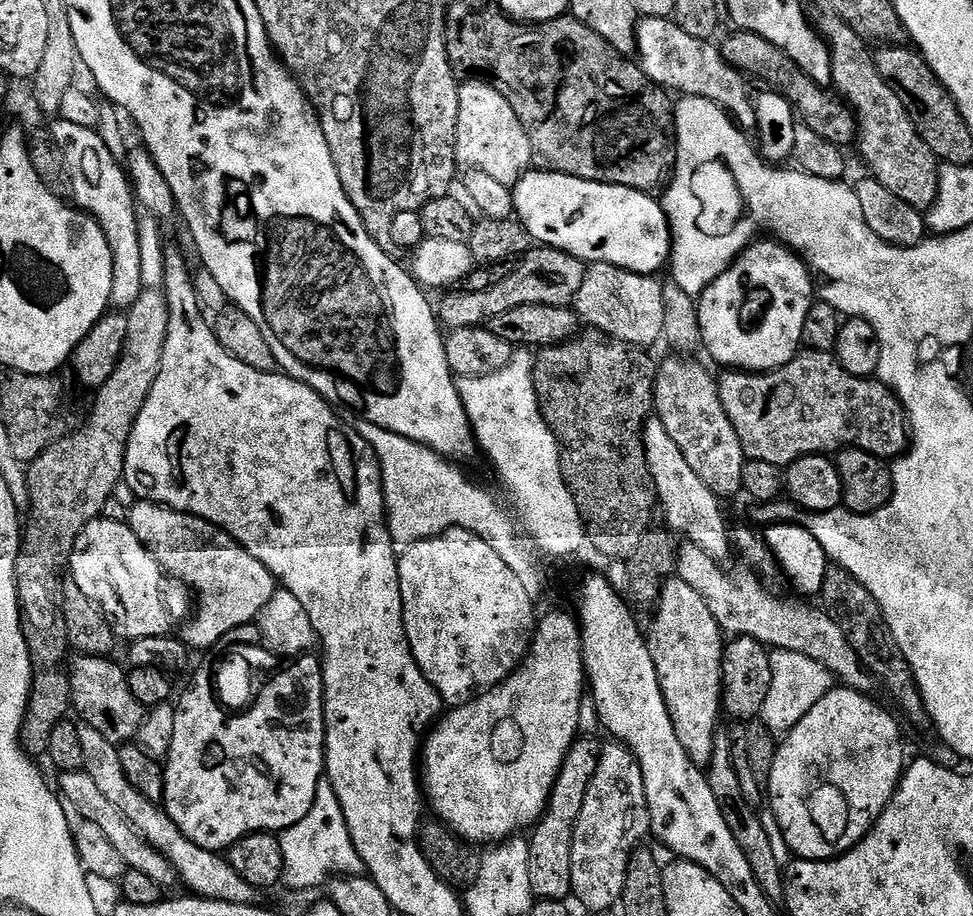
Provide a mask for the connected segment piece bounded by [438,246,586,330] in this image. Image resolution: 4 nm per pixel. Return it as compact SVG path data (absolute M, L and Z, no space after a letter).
M533 246L523 256L512 272L489 289L473 293L463 290L452 290L438 300L438 319L445 329L478 328L491 325L492 321L508 310L518 306L554 306L569 307L575 301L578 290L582 286L582 278L586 271L585 261L571 256L557 248Z

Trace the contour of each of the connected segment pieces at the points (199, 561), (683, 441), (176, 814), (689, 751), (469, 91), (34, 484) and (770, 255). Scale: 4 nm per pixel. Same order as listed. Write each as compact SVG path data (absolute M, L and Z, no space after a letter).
M140 498L129 508L127 525L150 549L152 557L160 563L160 567L169 577L177 576L186 587L196 591L196 613L182 633L182 639L189 649L215 649L220 640L230 634L230 630L253 623L266 606L266 602L270 602L270 598L278 591L278 581L271 570L262 566L262 562L258 562L258 558L246 551L229 532L223 532L217 524L212 524L209 520Z
M679 354L669 355L669 360L660 360L656 370L654 412L666 426L670 438L682 450L682 458L690 462L690 470L706 482L706 486L718 498L732 496L743 489L742 470L746 463L744 447L722 406L720 385L715 375L711 376L696 358Z
M305 654L263 685L268 698L276 692L276 744L264 736L268 732L268 708L264 704L243 719L224 720L214 712L208 690L208 673L203 667L195 669L192 689L175 705L176 717L172 725L172 745L164 764L164 799L162 807L171 820L198 846L211 852L223 853L243 836L255 832L279 834L310 814L318 782L325 775L324 762L324 670L315 655Z
M669 578L660 592L660 605L656 611L656 621L646 636L650 658L654 658L654 666L658 670L658 682L662 686L664 701L668 707L670 718L674 722L674 734L678 734L678 742L682 742L682 750L696 764L708 766L714 754L716 729L721 727L722 720L722 662L724 661L725 633L720 631L714 614L710 614L710 606L684 580Z
M468 80L460 84L458 94L458 126L456 127L457 165L477 168L498 182L514 186L534 164L532 143L510 102L492 84Z
M145 288L144 292L138 299L136 299L131 308L126 312L128 318L128 330L126 332L126 346L122 350L122 358L118 362L118 366L114 370L114 374L110 374L110 378L106 378L106 382L95 393L96 401L92 404L92 413L88 416L88 421L81 426L80 429L69 431L68 435L62 437L61 440L51 444L49 448L37 458L27 465L26 471L28 473L28 485L30 486L30 498L32 499L32 506L30 515L32 521L27 521L26 531L23 533L20 541L20 553L18 554L18 562L16 563L16 585L18 586L18 594L20 595L20 610L22 619L24 621L24 637L28 643L28 649L32 655L32 698L28 702L28 712L24 716L24 729L20 731L20 743L23 744L25 752L33 758L40 758L47 753L50 746L50 734L54 730L54 726L58 726L58 722L66 719L70 712L70 705L72 703L72 691L70 690L70 678L68 677L68 664L66 661L70 656L70 645L68 643L68 631L66 630L66 618L64 617L64 580L66 569L69 567L72 559L72 551L76 545L76 539L82 534L82 530L86 526L90 526L90 522L101 519L103 517L103 507L106 506L108 499L115 494L115 487L124 479L124 455L128 449L130 442L130 434L134 430L134 422L138 418L138 414L142 414L142 406L146 406L146 398L150 394L150 390L154 386L154 382L160 373L162 366L162 354L166 346L166 334L170 330L170 310L168 309L168 297L164 295L161 289Z
M760 238L698 297L700 339L725 369L772 372L801 351L802 326L812 303L814 277L803 256L775 238Z

